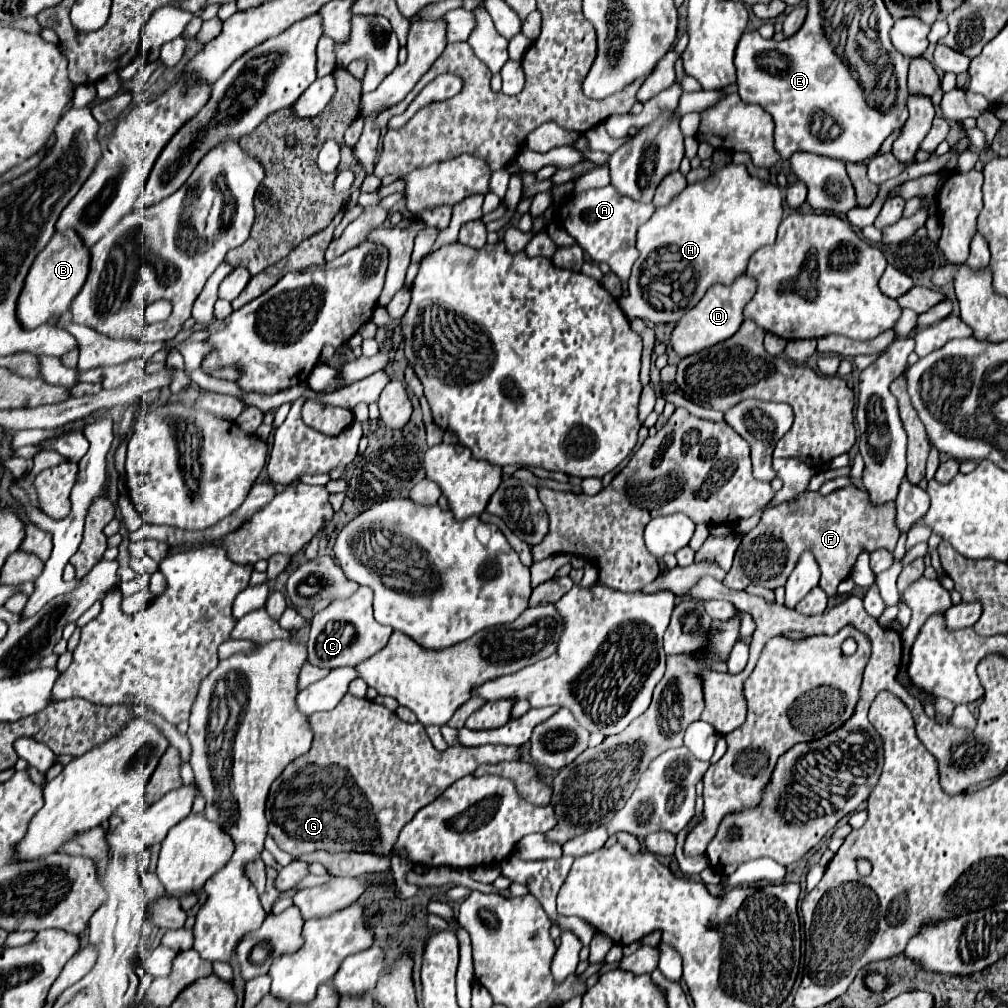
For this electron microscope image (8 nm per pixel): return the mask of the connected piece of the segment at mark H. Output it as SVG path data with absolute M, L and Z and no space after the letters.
M731 163L719 167L705 181L687 185L687 189L673 203L669 203L663 209L657 209L653 217L639 227L639 259L635 261L631 271L629 295L619 299L619 305L625 311L627 319L641 317L651 323L675 323L677 319L681 319L681 315L685 315L685 311L689 311L693 305L701 301L701 297L711 285L731 285L737 277L741 277L747 269L751 255L759 247L773 243L781 219L783 197L779 187L749 175L745 165Z

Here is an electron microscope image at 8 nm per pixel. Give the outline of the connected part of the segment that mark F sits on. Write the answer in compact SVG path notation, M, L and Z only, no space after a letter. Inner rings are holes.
M843 487L825 497L819 491L807 491L793 503L781 503L767 509L759 525L743 535L733 567L723 579L725 587L745 589L747 585L761 585L777 589L787 581L799 557L805 551L811 551L821 567L821 589L833 597L837 585L849 577L851 567L861 553L861 547L857 547L857 527L853 527L853 523L857 523L857 507L869 515L869 495L863 487ZM853 491L857 491L861 499L853 499Z

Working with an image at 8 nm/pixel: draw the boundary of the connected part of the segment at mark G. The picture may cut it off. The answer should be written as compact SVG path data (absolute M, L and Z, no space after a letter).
M347 693L335 709L309 715L309 725L313 731L311 749L285 767L277 781L273 781L267 799L269 835L293 857L301 857L315 849L331 853L373 851L387 855L391 853L399 831L415 811L435 801L451 783L455 783L455 779L473 773L485 763L519 759L517 747L505 745L449 747L437 751L421 723L405 723L391 709L369 699L359 699L351 693Z

